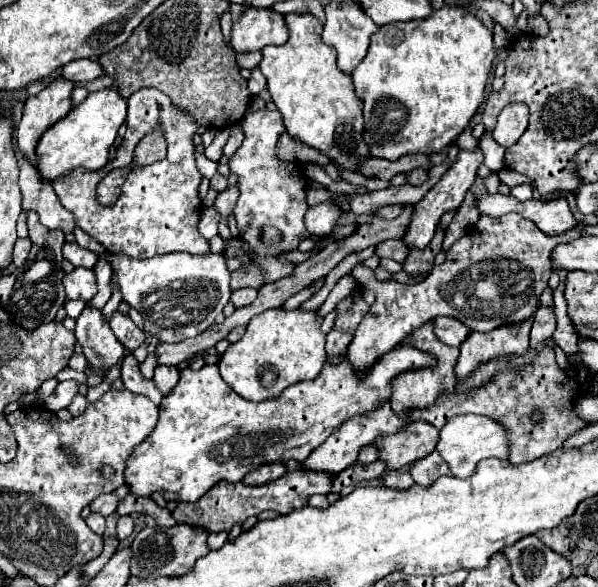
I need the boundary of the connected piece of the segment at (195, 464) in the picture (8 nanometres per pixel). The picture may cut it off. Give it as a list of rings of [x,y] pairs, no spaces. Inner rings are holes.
[[[413,346],[393,348],[389,354],[379,358],[377,364],[367,374],[357,374],[349,366],[347,358],[343,358],[339,366],[325,362],[325,368],[315,380],[293,384],[279,398],[259,402],[259,404],[249,402],[241,398],[239,394],[235,394],[221,378],[217,364],[203,366],[201,370],[185,368],[181,372],[179,384],[171,390],[171,394],[163,396],[163,402],[159,406],[159,422],[155,430],[127,458],[125,484],[129,486],[129,492],[135,496],[151,496],[153,492],[161,492],[167,502],[169,500],[197,502],[219,480],[239,482],[243,480],[247,472],[255,470],[259,464],[287,462],[287,460],[303,462],[317,446],[321,446],[351,416],[367,414],[373,408],[387,402],[391,392],[389,388],[391,380],[397,374],[405,370],[433,366],[433,364],[435,364],[435,358],[431,354],[425,354]]]

